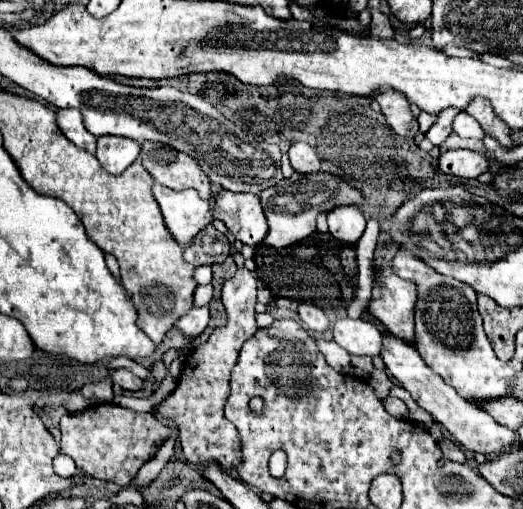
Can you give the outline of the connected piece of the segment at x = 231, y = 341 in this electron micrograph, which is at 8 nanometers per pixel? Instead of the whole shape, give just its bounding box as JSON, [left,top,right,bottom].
[158,268,258,468]

